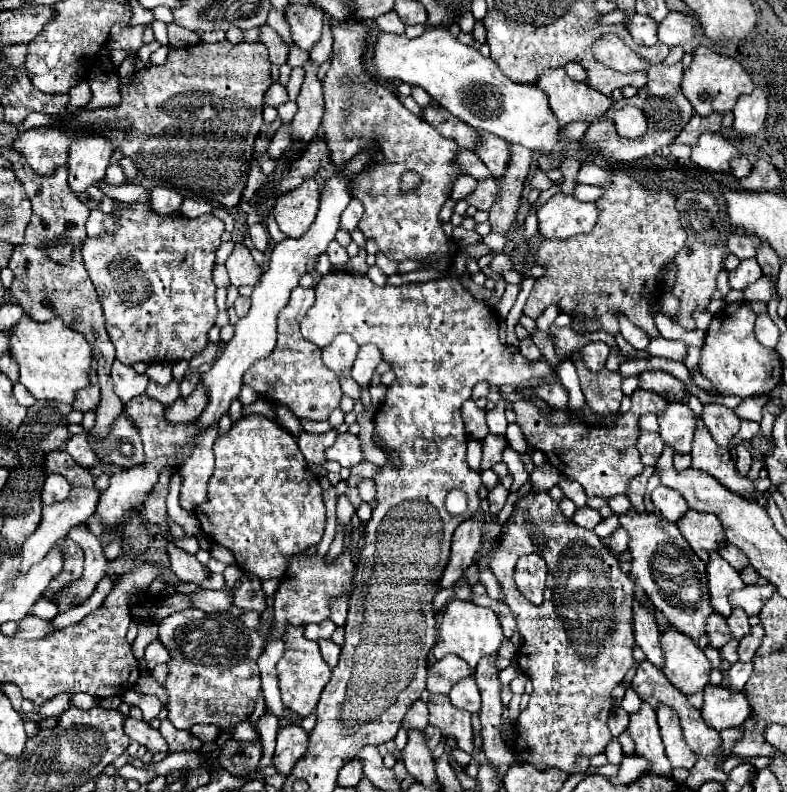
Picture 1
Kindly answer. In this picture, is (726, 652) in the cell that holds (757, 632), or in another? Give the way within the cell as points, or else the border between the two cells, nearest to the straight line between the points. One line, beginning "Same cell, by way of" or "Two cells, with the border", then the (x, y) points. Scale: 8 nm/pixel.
Two cells, with the border (739, 640), (738, 656), (740, 660)

